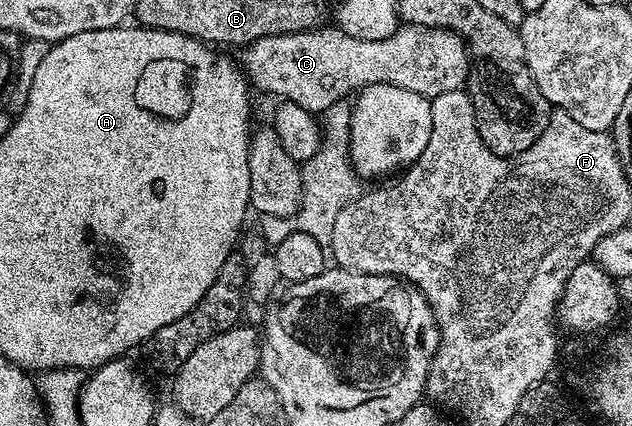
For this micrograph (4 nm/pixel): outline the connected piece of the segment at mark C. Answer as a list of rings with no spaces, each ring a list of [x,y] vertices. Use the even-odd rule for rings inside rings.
[[[400,24],[398,31],[389,35],[389,39],[353,39],[353,35],[345,35],[345,31],[338,27],[330,28],[320,27],[309,33],[265,35],[238,50],[238,64],[256,90],[259,88],[263,93],[272,93],[275,99],[297,103],[297,107],[305,107],[305,111],[316,115],[322,115],[329,107],[333,107],[333,103],[350,98],[370,85],[405,87],[407,93],[417,91],[417,95],[425,99],[445,91],[457,91],[466,86],[467,74],[473,68],[473,58],[466,40],[451,29]]]

